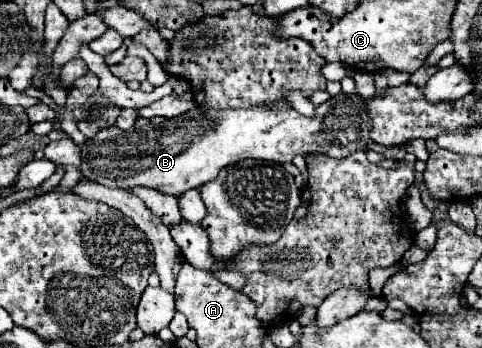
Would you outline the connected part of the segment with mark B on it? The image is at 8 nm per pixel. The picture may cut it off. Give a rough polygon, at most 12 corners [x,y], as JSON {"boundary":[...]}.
{"boundary":[[358,94],[194,110],[82,144],[84,178],[180,196],[244,158],[370,144]]}

